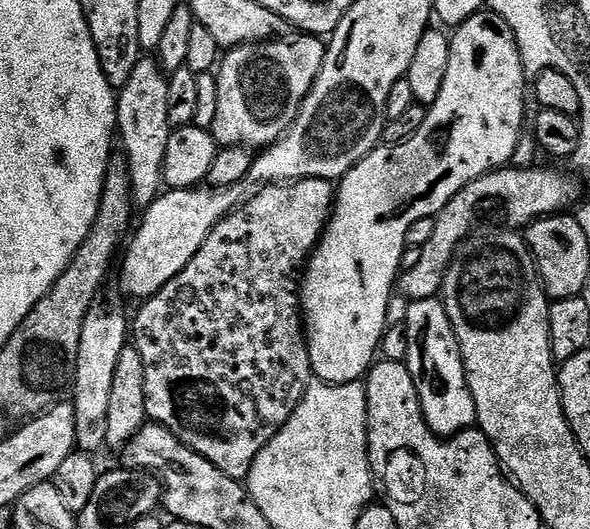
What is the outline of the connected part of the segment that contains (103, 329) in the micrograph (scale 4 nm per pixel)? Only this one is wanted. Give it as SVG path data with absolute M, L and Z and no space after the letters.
M117 310L89 311L83 324L83 336L79 336L79 360L73 377L71 401L75 408L75 432L77 433L76 449L86 452L97 452L105 446L107 436L107 404L111 383L115 380L115 364L127 345L131 334L131 322Z

